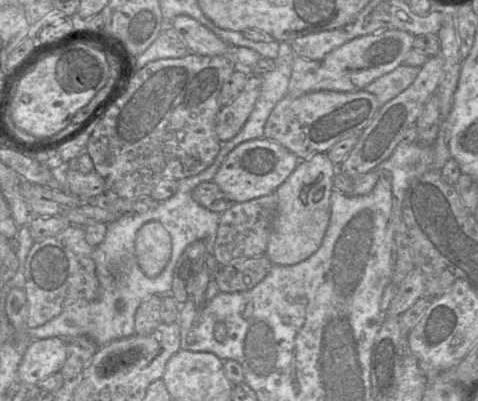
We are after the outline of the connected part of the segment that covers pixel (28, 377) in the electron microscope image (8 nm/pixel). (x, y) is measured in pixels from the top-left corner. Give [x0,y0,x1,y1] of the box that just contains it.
[17,337,67,385]

